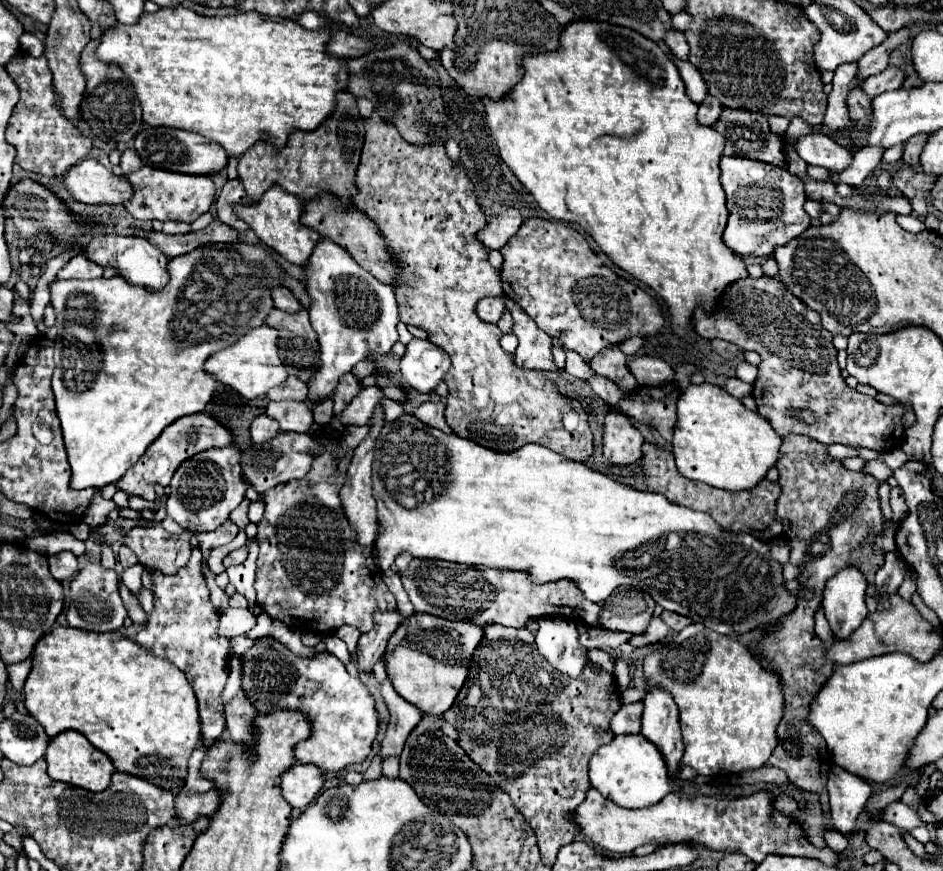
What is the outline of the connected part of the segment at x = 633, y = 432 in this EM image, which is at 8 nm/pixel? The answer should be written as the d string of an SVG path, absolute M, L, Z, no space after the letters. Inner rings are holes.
M607 412L603 424L603 454L611 464L633 464L641 458L643 436L623 412Z

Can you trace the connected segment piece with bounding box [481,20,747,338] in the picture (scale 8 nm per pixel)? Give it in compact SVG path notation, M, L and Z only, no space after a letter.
M575 20L563 26L559 34L559 46L551 52L537 52L537 54L525 54L523 58L523 78L509 90L509 94L501 100L483 98L487 126L491 130L491 136L499 148L499 154L503 162L513 170L513 174L525 184L525 188L535 196L537 204L557 220L565 222L577 222L581 228L591 234L593 240L597 240L599 248L625 272L629 272L633 278L645 282L651 286L667 304L673 318L673 328L683 338L695 338L697 334L691 330L691 314L697 308L697 304L703 304L703 308L713 308L719 294L725 290L729 282L735 282L739 278L747 276L745 262L733 254L721 240L721 234L725 230L727 222L727 208L725 208L725 192L719 182L719 158L723 156L725 138L713 128L703 126L697 122L697 104L689 100L685 92L685 84L681 80L681 74L677 66L663 54L663 50L643 34L637 34L635 30L629 30L625 26L615 26L609 22L597 22L597 20Z

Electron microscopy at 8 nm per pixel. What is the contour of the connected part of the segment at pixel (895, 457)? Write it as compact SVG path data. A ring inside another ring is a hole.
M900 448L884 452L883 459L892 471L901 467L908 461L907 455Z

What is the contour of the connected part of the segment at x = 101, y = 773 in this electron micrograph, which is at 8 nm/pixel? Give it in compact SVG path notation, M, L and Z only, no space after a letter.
M65 730L57 736L53 736L49 742L45 760L47 760L47 772L53 780L69 782L73 786L81 786L91 792L105 790L111 784L111 776L115 772L111 758L105 756L101 750L97 750L83 734L77 734L75 730Z

